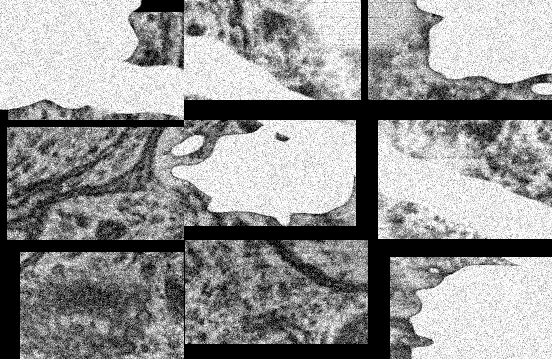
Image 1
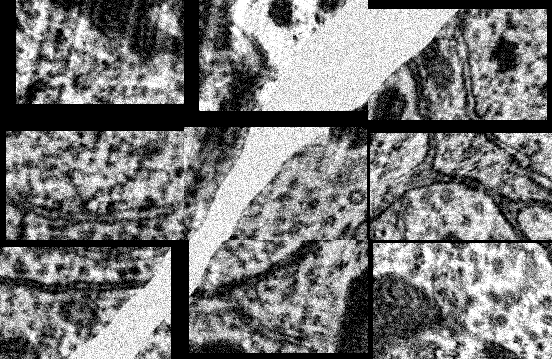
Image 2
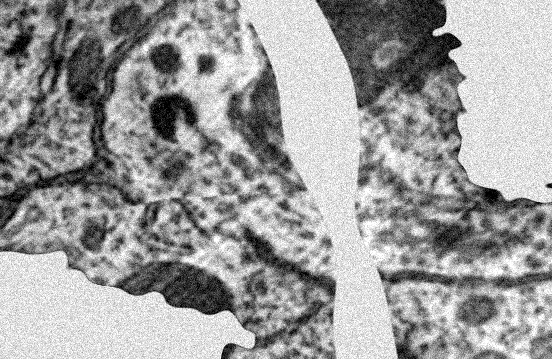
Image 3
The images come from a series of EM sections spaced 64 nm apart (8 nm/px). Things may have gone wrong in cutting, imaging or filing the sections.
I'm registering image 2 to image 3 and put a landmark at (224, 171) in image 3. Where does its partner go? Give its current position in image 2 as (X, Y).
(297, 177)

